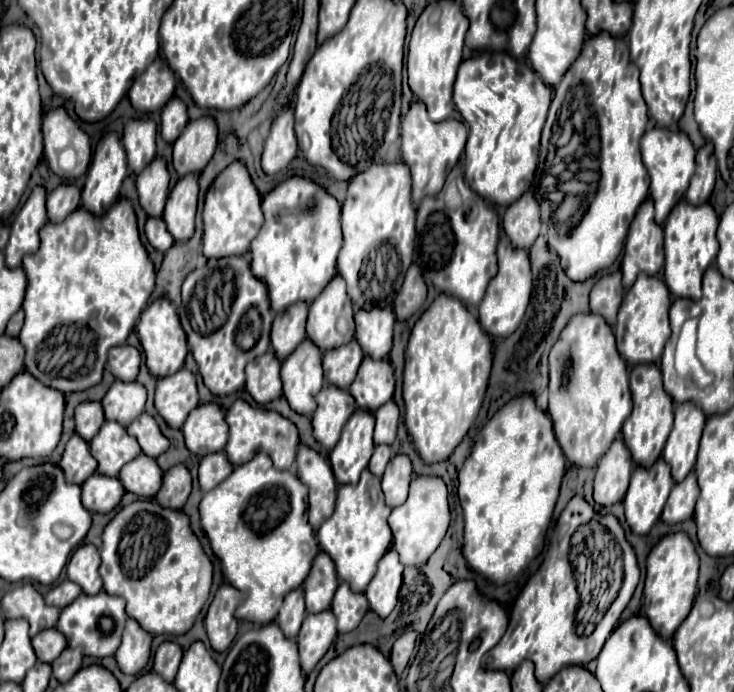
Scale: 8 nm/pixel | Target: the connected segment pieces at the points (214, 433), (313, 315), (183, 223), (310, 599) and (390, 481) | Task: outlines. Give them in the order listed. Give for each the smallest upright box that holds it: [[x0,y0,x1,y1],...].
[[182,404,228,456],[306,276,354,350],[164,176,198,240],[304,552,338,614],[382,454,412,508]]

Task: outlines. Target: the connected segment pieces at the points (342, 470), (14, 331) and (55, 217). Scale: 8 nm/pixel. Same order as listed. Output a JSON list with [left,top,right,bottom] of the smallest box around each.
[[330,410,374,484],[6,310,24,338],[48,184,80,224]]

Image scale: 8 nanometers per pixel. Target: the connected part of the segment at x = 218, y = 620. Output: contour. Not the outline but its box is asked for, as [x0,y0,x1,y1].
[204,584,238,652]

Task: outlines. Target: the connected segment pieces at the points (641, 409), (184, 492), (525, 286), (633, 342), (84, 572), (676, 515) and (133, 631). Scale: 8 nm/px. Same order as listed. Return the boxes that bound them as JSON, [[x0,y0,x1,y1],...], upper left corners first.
[[622,366,674,468],[156,464,192,510],[480,236,534,338],[616,274,670,364],[66,544,102,594],[664,474,696,524],[116,620,152,674]]

